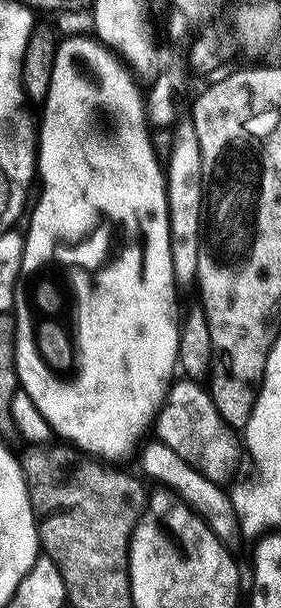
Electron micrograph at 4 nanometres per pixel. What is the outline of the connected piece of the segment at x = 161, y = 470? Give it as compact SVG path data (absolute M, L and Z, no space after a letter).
M147 440L141 449L143 471L152 480L159 481L163 490L176 495L178 500L189 505L224 543L231 543L230 541L240 537L240 518L236 512L235 502L229 492L225 493L222 490L225 488L219 482L209 481L200 471L196 471L184 459L180 459L180 455L176 455L176 451L172 451L172 447L168 447L163 441Z

